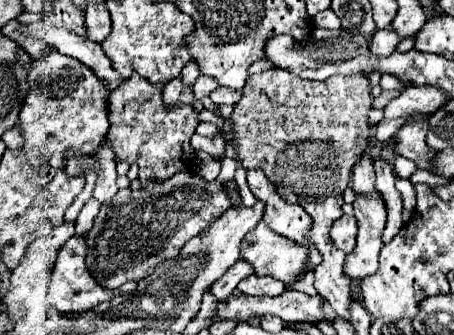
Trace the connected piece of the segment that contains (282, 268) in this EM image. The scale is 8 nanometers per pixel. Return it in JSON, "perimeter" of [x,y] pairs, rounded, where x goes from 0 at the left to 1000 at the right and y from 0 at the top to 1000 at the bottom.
{"perimeter":[[[573,663],[537,716],[533,716],[533,740],[529,758],[542,782],[551,782],[559,794],[559,812],[568,824],[599,824],[608,836],[621,836],[626,848],[639,848],[648,836],[656,836],[656,824],[678,812],[678,746],[661,728],[652,728],[639,710],[626,710],[608,693],[599,693],[581,663]]]}

